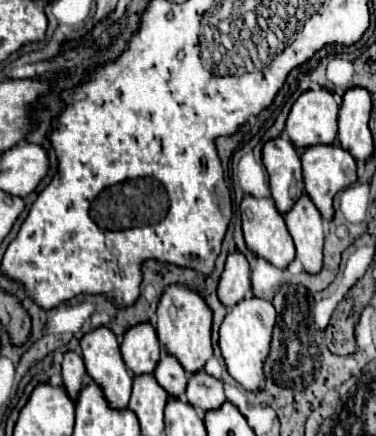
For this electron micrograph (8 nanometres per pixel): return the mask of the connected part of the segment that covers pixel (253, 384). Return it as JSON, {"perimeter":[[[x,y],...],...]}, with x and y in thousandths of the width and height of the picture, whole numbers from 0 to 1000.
{"perimeter":[[[654,679],[654,688],[638,688],[622,697],[622,706],[606,711],[590,748],[585,748],[585,803],[601,826],[606,853],[628,876],[638,876],[654,894],[686,899],[697,881],[697,839],[702,821],[713,817],[713,789],[723,771],[723,752],[734,739],[734,711],[718,688],[686,683],[686,679]]]}

